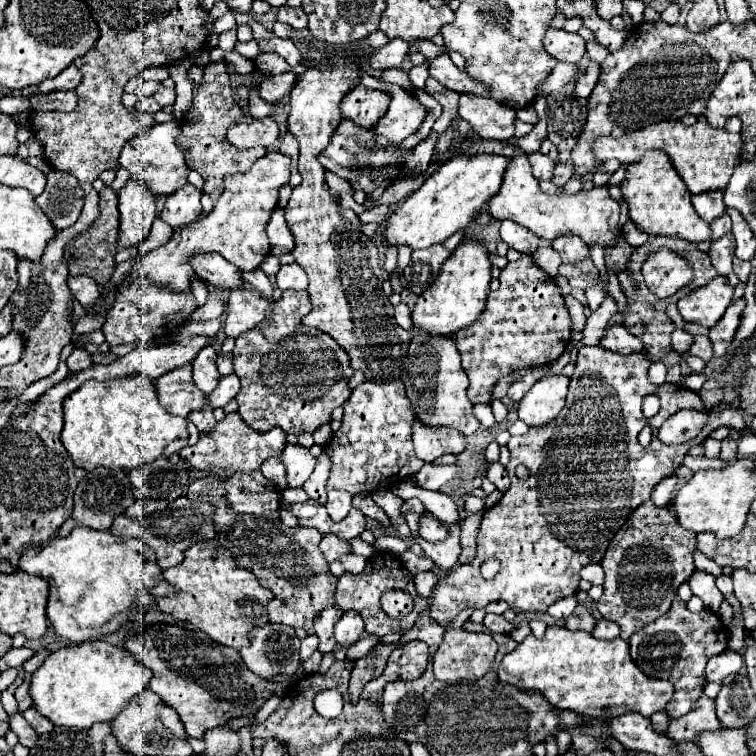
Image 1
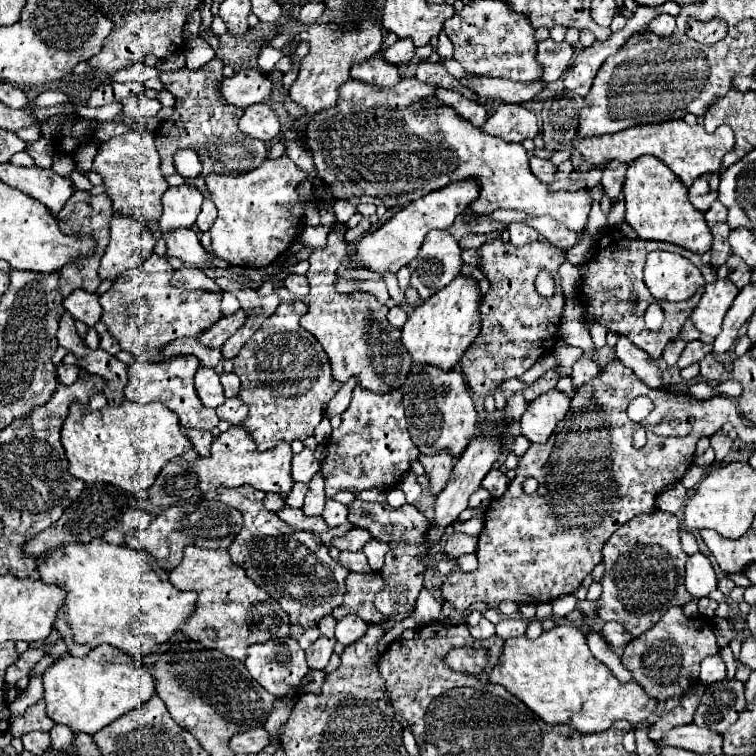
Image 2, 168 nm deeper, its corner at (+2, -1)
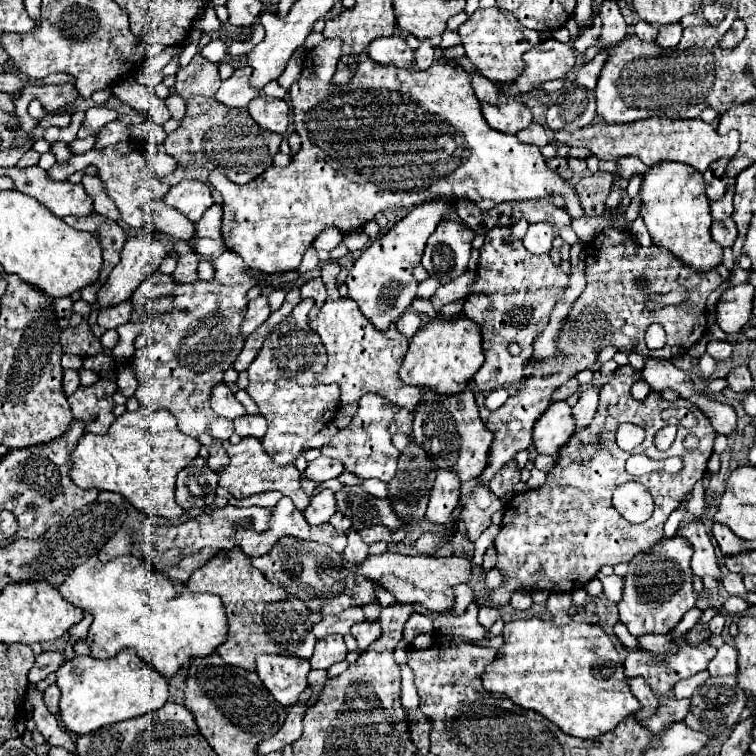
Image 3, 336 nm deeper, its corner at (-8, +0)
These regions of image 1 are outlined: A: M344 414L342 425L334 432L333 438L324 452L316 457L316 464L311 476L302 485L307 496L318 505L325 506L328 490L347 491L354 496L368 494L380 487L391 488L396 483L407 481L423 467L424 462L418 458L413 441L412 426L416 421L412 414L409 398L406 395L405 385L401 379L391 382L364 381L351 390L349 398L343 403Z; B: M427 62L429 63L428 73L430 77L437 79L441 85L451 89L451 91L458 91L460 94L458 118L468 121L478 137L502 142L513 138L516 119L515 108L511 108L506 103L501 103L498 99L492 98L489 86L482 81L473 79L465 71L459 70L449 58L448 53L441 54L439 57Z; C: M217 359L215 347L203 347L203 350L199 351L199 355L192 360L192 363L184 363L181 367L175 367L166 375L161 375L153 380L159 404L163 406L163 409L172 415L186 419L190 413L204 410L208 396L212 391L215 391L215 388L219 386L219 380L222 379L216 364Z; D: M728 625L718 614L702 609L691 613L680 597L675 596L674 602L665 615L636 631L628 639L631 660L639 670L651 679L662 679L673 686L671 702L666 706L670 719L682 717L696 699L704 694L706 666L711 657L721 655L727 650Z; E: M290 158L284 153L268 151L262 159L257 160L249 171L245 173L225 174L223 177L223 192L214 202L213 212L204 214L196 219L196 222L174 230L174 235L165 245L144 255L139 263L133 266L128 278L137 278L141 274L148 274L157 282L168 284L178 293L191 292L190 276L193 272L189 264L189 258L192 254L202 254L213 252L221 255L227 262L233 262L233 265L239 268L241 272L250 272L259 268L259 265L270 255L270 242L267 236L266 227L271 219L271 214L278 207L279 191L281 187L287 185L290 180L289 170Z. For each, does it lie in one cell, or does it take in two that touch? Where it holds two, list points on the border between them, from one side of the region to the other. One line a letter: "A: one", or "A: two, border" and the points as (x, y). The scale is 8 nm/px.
A: two, border (324, 451), (331, 463), (325, 483), (327, 490)
B: two, border (459, 93), (466, 91), (480, 96), (489, 96)
C: two, border (192, 363), (192, 381), (207, 396)
D: one
E: one

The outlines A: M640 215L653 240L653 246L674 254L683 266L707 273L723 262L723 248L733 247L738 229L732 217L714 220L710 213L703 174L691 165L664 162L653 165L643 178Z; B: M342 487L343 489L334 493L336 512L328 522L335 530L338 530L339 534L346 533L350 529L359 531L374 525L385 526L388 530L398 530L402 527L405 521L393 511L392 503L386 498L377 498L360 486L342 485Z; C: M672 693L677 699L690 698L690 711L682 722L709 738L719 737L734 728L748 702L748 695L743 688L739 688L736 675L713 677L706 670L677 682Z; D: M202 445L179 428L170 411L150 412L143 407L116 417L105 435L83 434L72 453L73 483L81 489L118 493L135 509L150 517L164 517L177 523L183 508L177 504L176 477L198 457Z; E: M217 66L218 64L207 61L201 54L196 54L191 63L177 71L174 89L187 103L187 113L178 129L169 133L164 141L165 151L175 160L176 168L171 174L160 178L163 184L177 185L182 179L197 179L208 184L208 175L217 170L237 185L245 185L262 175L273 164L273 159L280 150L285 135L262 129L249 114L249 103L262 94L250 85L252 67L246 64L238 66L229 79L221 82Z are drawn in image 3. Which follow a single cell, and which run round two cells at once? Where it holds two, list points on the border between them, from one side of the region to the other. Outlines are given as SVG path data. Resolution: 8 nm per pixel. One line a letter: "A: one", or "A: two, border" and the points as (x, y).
A: two, border (714, 220), (710, 224), (709, 231), (711, 237), (722, 248)
B: two, border (336, 512), (342, 512), (351, 521), (352, 528)
C: two, border (710, 676), (699, 686), (690, 697)
D: one
E: two, border (220, 81), (218, 88), (213, 94), (214, 98), (225, 106), (238, 109), (247, 108)

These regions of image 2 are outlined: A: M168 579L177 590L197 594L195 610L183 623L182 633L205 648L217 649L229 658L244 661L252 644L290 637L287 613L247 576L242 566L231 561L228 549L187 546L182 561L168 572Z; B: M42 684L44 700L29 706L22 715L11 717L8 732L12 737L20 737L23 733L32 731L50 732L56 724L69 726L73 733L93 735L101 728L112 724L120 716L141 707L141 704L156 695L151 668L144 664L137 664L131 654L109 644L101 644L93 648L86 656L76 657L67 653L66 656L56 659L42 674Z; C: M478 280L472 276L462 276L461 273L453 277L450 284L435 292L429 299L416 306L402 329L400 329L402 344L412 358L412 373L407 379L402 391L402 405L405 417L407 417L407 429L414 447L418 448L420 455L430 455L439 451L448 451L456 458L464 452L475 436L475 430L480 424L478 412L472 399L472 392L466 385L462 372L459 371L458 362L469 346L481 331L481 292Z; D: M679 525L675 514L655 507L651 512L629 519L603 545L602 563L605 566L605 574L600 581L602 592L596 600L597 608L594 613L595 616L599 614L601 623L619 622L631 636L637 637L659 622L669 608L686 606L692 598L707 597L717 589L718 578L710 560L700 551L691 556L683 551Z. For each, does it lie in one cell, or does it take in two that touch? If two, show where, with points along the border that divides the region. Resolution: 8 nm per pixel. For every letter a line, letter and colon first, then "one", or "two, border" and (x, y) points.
A: one
B: two, border (44, 700), (45, 712), (56, 723)
C: two, border (412, 363), (433, 364), (442, 370), (457, 368)
D: two, border (689, 555), (684, 565), (683, 582), (686, 591), (692, 597)

